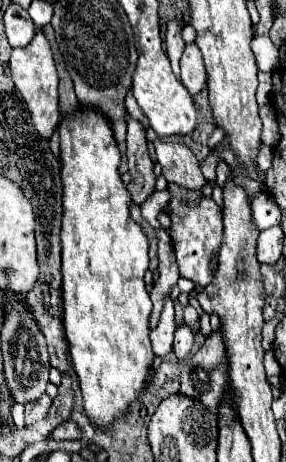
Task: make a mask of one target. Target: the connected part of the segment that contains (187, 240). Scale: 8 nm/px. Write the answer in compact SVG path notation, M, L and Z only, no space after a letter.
M168 185L168 189L172 193L170 237L174 241L174 253L178 259L180 275L194 281L200 287L206 287L214 277L214 273L210 271L210 257L218 255L218 251L220 251L220 239L222 239L220 207L210 197L202 197L200 191L196 191L196 193L194 191L180 191L180 187L172 187L172 185Z

